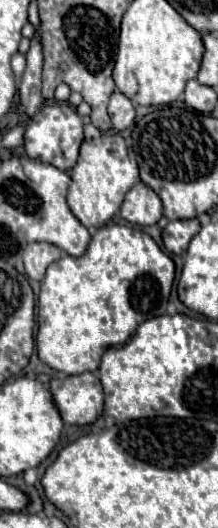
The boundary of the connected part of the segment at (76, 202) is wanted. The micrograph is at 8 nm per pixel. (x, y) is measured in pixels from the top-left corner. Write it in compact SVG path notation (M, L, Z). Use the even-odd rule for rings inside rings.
M103 133L101 137L85 139L79 159L69 175L71 185L67 193L67 205L85 227L101 227L105 221L109 221L119 211L125 193L139 183L137 161L129 155L127 143L119 133Z

